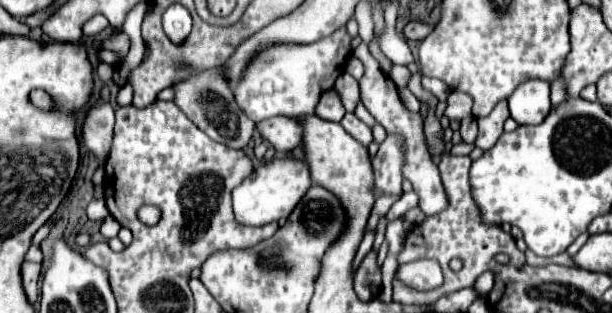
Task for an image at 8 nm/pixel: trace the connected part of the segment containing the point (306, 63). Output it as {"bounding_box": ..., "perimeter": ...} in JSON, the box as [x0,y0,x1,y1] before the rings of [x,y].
{"bounding_box":[233,29,351,123],"perimeter":[[[345,29],[335,31],[331,37],[309,45],[275,45],[259,53],[247,71],[243,81],[233,89],[239,109],[251,117],[253,123],[265,121],[269,117],[307,117],[315,115],[315,107],[323,91],[333,89],[335,79],[343,73],[349,59],[351,37]]]}

